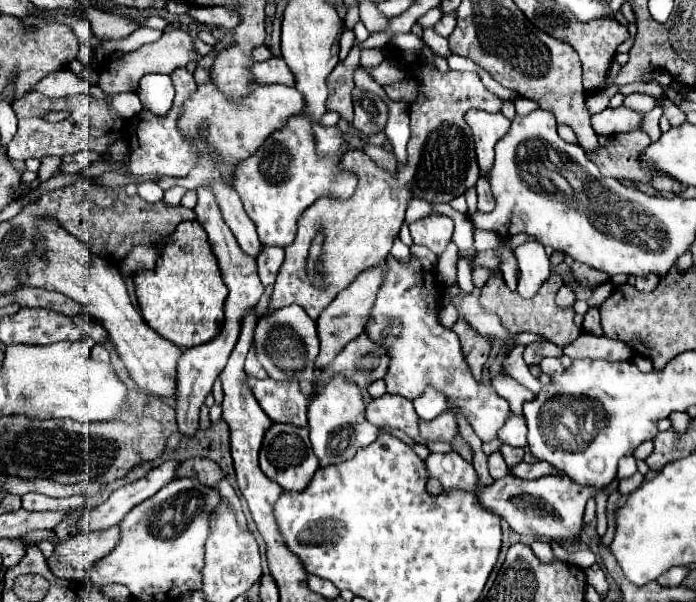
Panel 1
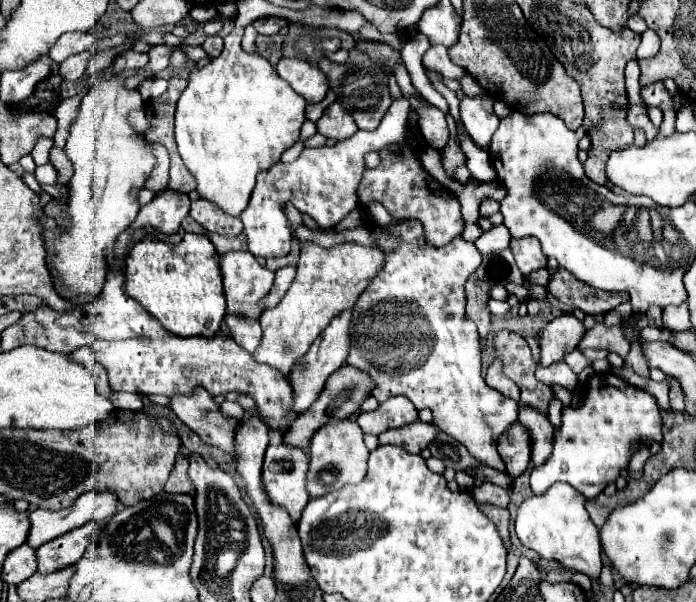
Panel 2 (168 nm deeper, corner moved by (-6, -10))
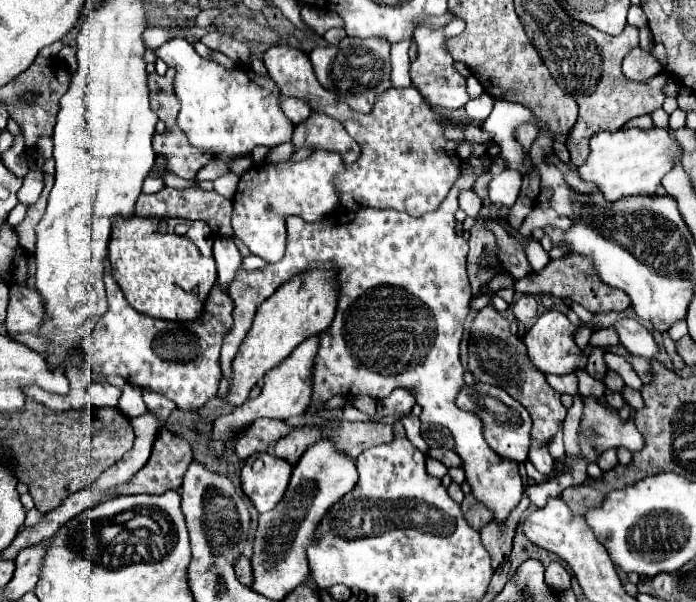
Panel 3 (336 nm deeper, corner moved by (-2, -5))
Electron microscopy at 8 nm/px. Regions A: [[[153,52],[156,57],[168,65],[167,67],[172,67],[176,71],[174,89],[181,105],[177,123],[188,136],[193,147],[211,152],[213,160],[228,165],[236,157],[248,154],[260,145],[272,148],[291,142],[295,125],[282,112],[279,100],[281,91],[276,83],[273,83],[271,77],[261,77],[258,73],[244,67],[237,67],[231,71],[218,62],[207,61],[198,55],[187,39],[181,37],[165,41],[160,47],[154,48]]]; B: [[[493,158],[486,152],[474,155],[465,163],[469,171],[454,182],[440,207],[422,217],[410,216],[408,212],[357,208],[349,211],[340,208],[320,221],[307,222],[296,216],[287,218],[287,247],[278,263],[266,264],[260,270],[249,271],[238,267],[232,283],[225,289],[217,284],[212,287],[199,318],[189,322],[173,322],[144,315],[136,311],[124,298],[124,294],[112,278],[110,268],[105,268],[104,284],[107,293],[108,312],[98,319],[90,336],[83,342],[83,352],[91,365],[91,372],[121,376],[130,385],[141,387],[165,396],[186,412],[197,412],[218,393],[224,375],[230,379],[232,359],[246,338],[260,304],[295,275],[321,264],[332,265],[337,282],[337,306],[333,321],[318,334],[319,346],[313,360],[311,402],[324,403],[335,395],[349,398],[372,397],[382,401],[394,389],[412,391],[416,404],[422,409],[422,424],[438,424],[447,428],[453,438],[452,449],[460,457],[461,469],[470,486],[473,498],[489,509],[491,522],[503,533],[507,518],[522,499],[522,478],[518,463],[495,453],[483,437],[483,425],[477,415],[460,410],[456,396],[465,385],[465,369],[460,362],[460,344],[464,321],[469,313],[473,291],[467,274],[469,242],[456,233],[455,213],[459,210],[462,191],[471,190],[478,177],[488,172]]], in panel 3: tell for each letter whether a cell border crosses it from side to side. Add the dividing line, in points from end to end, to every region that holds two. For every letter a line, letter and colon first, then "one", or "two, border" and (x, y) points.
A: one
B: two, border (227, 289), (233, 307), (231, 325), (221, 340), (220, 370), (223, 374)

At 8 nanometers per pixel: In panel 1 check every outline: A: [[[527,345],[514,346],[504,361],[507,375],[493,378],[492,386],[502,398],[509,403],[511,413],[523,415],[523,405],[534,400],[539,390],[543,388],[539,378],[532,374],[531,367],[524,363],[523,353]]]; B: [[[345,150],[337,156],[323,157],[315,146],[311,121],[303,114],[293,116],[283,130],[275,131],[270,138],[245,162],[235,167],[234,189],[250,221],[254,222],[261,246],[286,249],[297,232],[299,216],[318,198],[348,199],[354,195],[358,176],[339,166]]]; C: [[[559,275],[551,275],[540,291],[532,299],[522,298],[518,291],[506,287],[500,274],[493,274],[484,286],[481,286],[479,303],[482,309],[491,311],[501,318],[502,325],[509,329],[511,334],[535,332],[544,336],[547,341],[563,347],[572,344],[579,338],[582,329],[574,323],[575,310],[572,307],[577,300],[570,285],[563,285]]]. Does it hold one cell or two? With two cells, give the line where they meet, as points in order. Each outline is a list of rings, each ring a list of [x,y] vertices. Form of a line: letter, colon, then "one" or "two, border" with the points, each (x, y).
A: two, border (507, 375), (509, 374), (527, 389), (536, 393)
B: one
C: two, border (563, 285), (555, 293), (554, 301), (562, 307), (571, 307)

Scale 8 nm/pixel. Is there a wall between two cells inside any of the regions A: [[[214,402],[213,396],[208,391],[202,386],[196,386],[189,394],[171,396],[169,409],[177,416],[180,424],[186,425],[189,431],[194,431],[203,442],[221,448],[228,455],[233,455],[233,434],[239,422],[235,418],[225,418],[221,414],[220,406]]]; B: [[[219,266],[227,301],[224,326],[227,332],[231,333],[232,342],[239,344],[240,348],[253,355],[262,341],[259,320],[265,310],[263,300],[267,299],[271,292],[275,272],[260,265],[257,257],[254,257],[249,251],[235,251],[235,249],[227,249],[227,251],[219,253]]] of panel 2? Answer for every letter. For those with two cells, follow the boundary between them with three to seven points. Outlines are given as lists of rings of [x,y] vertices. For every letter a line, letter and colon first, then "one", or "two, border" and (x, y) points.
A: one
B: two, border (227, 313), (243, 317), (258, 321)

